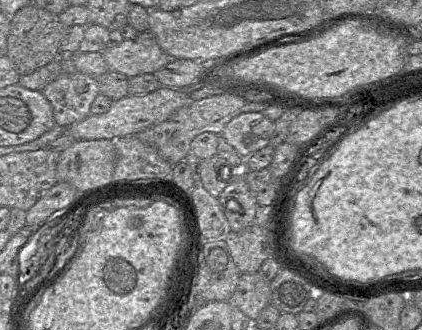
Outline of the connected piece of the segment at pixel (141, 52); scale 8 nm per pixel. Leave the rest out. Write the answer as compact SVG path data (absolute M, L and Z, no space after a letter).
M150 31L123 40L117 46L107 47L102 54L108 71L124 74L128 78L154 73L172 60Z

